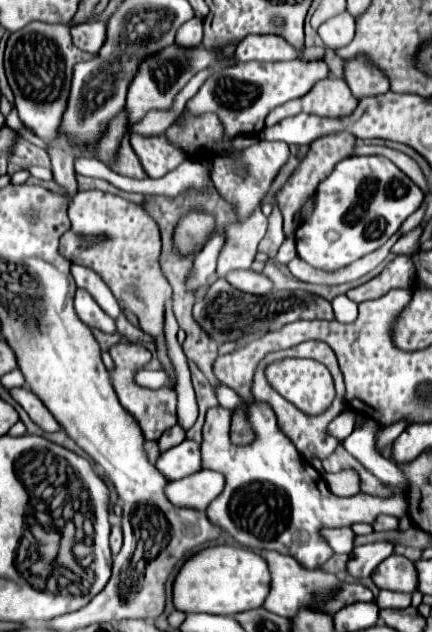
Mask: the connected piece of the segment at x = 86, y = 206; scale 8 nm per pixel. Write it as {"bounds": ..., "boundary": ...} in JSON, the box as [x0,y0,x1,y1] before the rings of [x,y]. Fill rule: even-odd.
{"bounds":[59,190,173,376],"boundary":[[[99,190],[79,192],[69,204],[69,220],[71,228],[61,236],[59,252],[69,258],[73,264],[87,266],[97,272],[103,282],[109,286],[113,296],[117,298],[123,314],[139,326],[143,332],[149,332],[157,340],[159,360],[165,370],[173,376],[173,366],[165,354],[165,338],[163,338],[163,314],[165,302],[171,298],[171,284],[163,276],[161,270],[161,236],[155,220],[133,202],[127,202],[119,196],[105,194]],[[105,236],[105,240],[89,244],[85,238]]]}

